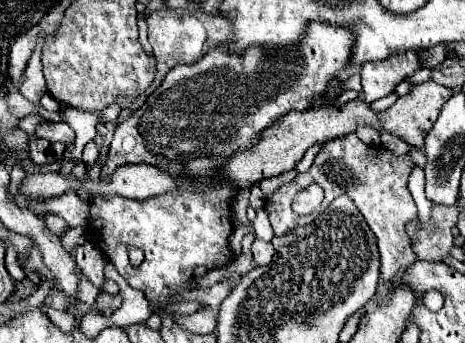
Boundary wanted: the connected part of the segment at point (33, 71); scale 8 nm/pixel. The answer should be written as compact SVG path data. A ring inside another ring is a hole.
M39 33L36 51L31 56L28 62L28 67L25 70L25 77L19 92L35 105L40 104L40 97L47 92L46 81L42 72L42 47L44 45L44 33Z

